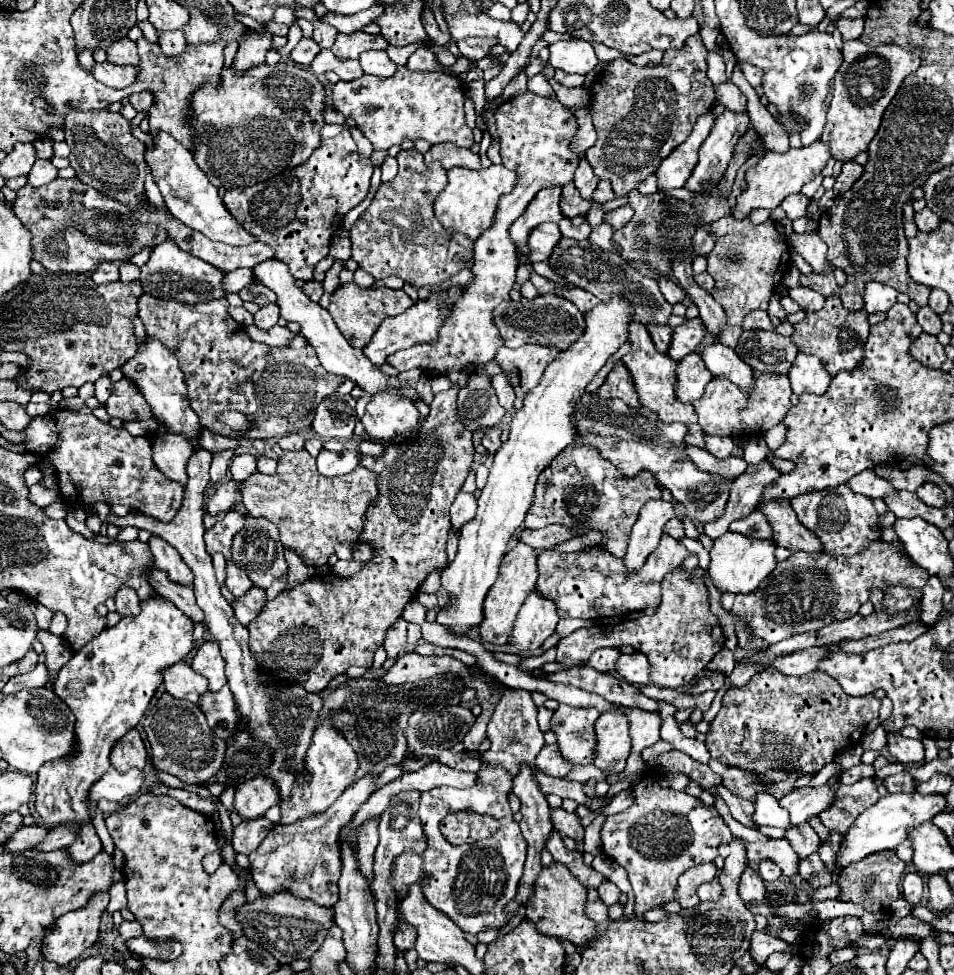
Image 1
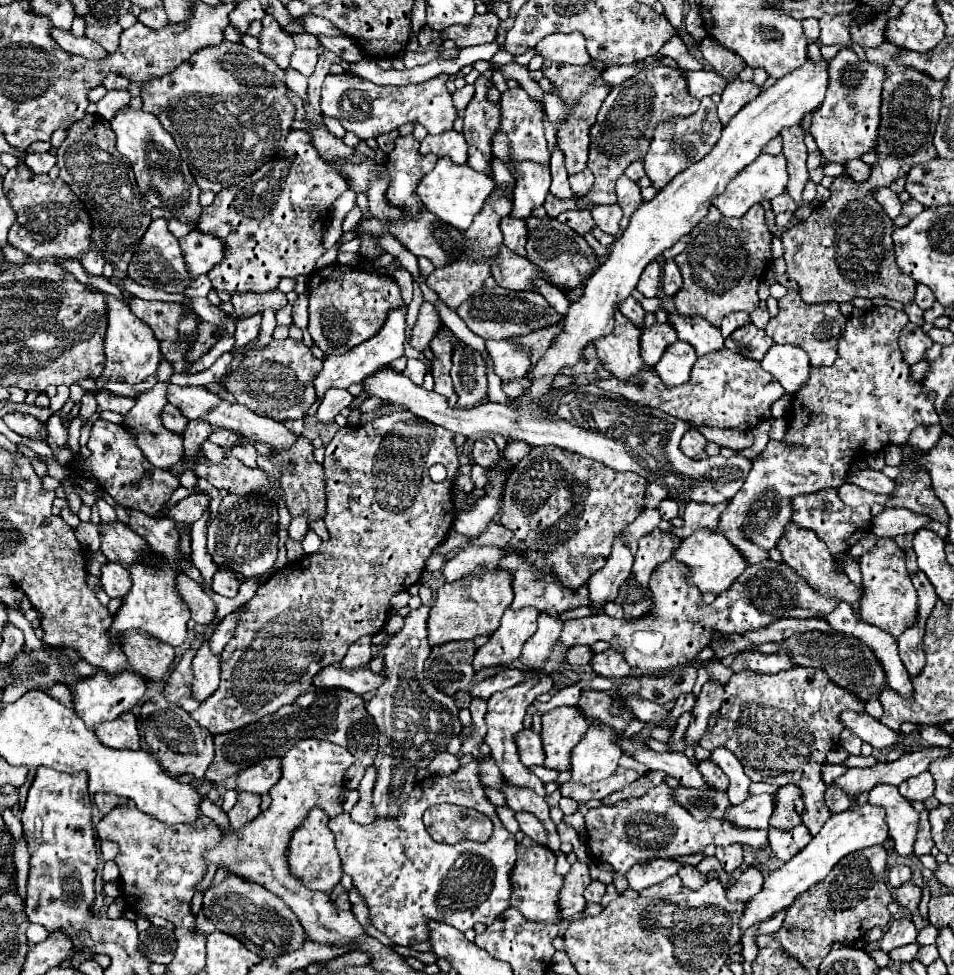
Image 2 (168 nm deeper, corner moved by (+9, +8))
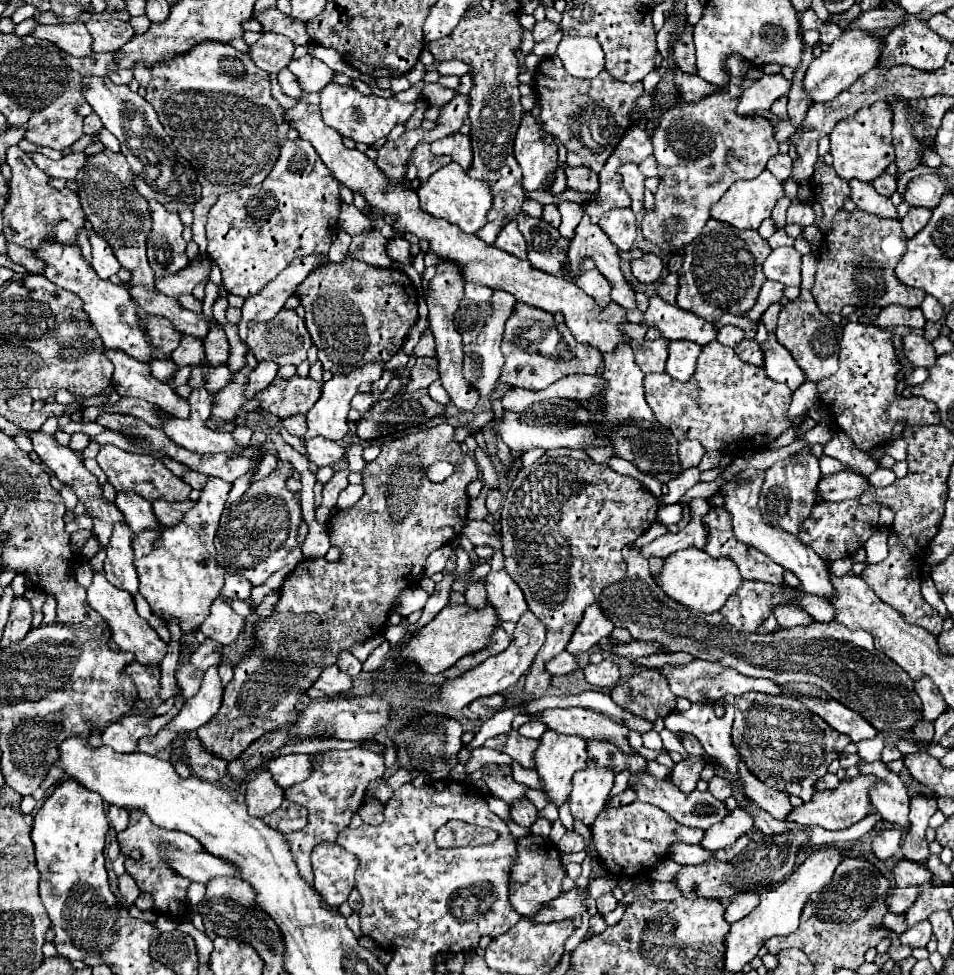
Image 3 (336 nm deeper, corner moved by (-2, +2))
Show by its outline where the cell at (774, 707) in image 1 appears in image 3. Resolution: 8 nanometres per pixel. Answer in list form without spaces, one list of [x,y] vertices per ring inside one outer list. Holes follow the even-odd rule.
[[[784,685],[784,689],[786,691],[780,695],[750,691],[736,697],[732,739],[754,777],[768,787],[782,789],[808,801],[808,797],[816,793],[818,779],[828,773],[830,763],[840,757],[840,751],[850,741],[800,701],[800,697],[824,697],[830,701],[832,697],[828,697],[824,689],[816,689],[816,685]],[[790,691],[800,693],[800,697],[790,695]]]

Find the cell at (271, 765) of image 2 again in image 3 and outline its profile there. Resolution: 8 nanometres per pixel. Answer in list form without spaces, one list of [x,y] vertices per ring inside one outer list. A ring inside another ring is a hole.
[[[310,755],[276,757],[276,759],[266,763],[266,771],[272,773],[274,781],[282,789],[288,789],[290,785],[300,783],[308,777],[308,773],[310,773]]]

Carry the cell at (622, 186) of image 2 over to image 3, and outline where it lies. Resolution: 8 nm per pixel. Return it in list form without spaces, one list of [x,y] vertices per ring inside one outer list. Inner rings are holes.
[[[630,163],[620,167],[620,175],[622,175],[622,181],[624,181],[624,189],[628,191],[628,195],[632,199],[630,209],[640,219],[644,215],[644,205],[642,205],[642,199],[644,199],[644,175],[638,171],[638,165],[630,165]]]

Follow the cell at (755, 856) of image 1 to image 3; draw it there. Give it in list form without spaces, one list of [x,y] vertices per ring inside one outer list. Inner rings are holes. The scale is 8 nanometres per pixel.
[[[634,801],[618,809],[600,811],[600,817],[596,817],[596,821],[592,823],[592,833],[600,861],[614,877],[636,877],[644,871],[650,871],[658,861],[662,861],[668,855],[670,845],[700,845],[700,841],[704,839],[702,829],[688,829],[686,825],[672,821],[672,817],[668,817],[668,813],[664,813],[662,809],[656,809],[642,801]]]

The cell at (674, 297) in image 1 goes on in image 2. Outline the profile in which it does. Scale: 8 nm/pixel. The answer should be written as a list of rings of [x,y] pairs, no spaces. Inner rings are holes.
[[[657,261],[649,263],[649,267],[645,267],[639,283],[637,283],[637,291],[641,291],[643,297],[655,297],[659,291],[659,283],[661,283],[661,265]]]

